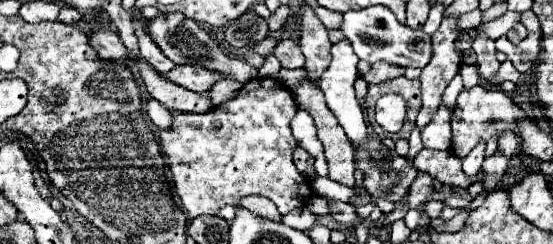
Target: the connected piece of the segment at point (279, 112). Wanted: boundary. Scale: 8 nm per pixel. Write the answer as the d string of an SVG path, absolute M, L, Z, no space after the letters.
M252 79L240 89L240 97L232 103L210 109L208 113L178 113L170 111L172 127L168 131L158 129L158 143L162 153L170 163L170 173L174 188L188 217L198 215L218 215L222 205L238 205L242 197L262 195L276 203L282 215L300 209L312 195L310 183L296 171L292 163L292 151L296 149L296 139L292 139L290 121L298 107L292 99L290 89L286 89L276 79Z

